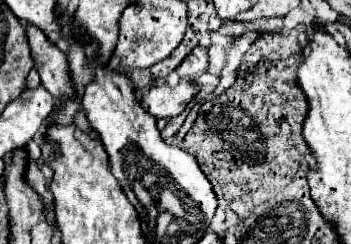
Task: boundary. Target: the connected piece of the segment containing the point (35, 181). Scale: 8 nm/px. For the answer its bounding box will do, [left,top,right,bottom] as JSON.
[26,160,53,206]

